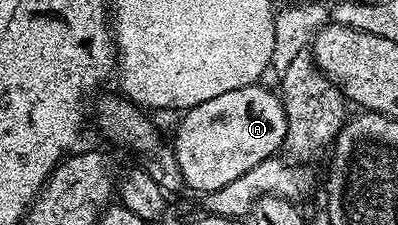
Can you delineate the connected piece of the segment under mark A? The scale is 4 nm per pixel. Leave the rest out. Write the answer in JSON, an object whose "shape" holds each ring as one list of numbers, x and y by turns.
{"shape":[[255,83,248,87,240,87,236,91,224,91,224,95,216,95,216,99,208,99,204,103,200,103,196,107,185,110,181,114,182,122,178,125,178,134,174,137,172,142,172,148,174,151,174,158,176,163,180,165,180,171,184,179,186,180,186,189,192,191,195,189,198,195,216,191,220,187,224,187,226,183,232,182,234,179,240,178,240,175,244,175,245,172,251,171,252,168,256,167,258,163,269,159,269,157,275,156,283,148,286,139,286,116,284,115,284,107,282,106,281,96,277,92,274,93,270,89,265,89,265,84]]}

